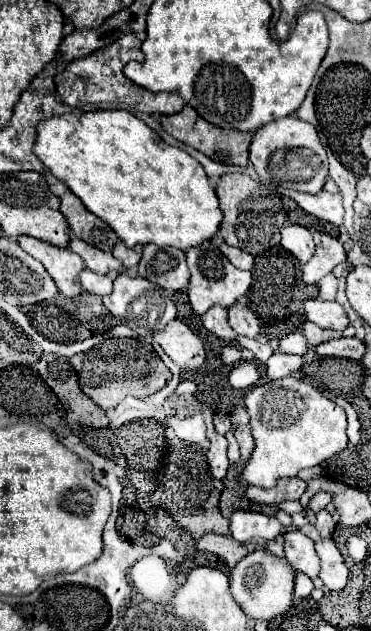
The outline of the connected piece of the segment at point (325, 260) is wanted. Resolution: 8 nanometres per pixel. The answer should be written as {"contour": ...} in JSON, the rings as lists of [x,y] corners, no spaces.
{"contour":[[[314,233],[314,241],[316,241],[316,253],[314,257],[302,267],[302,279],[304,283],[318,283],[324,275],[332,273],[332,269],[338,263],[344,263],[348,259],[344,245],[326,235],[326,233]]]}

